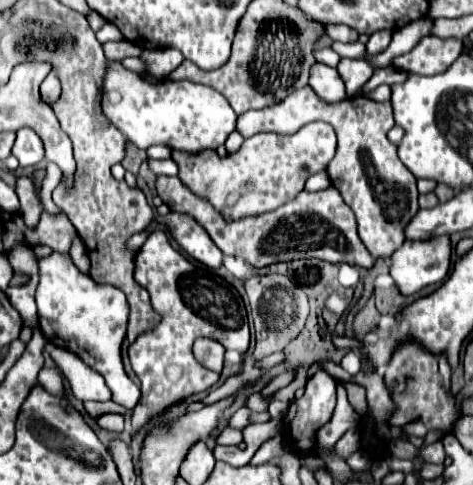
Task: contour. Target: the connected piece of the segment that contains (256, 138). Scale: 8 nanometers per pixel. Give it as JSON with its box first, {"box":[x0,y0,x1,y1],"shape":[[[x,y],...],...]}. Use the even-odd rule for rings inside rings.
{"box":[171,121,335,221],"shape":[[[322,121],[303,125],[295,135],[257,133],[245,139],[237,153],[227,153],[225,157],[219,157],[213,149],[205,149],[201,153],[171,151],[171,159],[179,167],[177,177],[183,185],[187,185],[197,197],[211,203],[227,221],[267,213],[291,201],[305,189],[307,177],[327,169],[333,155],[335,131]]]}

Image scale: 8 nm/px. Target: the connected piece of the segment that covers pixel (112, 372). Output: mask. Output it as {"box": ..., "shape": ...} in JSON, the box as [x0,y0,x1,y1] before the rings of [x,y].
{"box":[35,253,141,409],"shape":[[[51,253],[39,259],[41,279],[35,293],[39,307],[39,329],[45,339],[57,347],[65,347],[81,361],[103,375],[113,393],[113,401],[125,409],[133,409],[141,397],[139,387],[127,377],[121,345],[127,333],[129,303],[123,291],[109,283],[95,283],[87,273],[81,273],[67,253]]]}

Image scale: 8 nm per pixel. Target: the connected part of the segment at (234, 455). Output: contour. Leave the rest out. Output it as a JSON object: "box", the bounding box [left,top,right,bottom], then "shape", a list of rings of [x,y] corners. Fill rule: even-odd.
{"box":[213,445,253,467],"shape":[[[217,445],[213,449],[213,455],[215,455],[217,461],[229,463],[231,467],[243,467],[253,457],[253,451],[249,451],[249,449],[237,449],[235,445],[231,445],[231,447],[219,447]]]}

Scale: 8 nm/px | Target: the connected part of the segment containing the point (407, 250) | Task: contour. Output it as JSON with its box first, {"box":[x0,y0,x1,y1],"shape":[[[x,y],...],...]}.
{"box":[391,235,451,295],"shape":[[[449,235],[431,237],[425,241],[405,241],[393,255],[391,255],[391,277],[397,281],[397,287],[403,295],[417,293],[419,289],[439,283],[445,279],[451,263],[451,239]]]}

